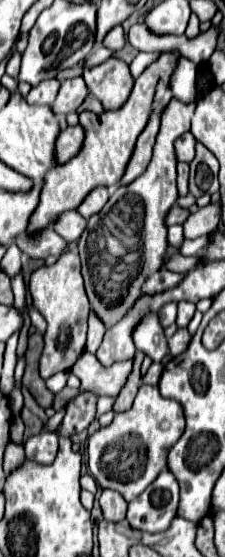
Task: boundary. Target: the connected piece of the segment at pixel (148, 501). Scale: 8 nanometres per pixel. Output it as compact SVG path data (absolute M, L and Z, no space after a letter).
M166 469L158 475L142 495L128 503L126 519L140 531L162 533L170 527L172 519L178 515L180 487L176 477Z

